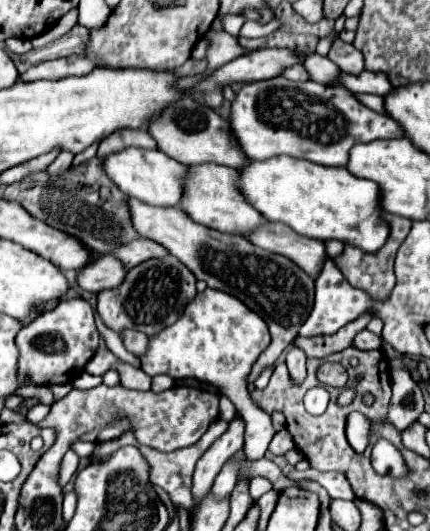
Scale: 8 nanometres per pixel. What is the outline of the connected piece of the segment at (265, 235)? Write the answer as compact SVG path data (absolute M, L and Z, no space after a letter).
M266 223L254 229L248 235L256 247L262 247L270 253L278 253L294 261L300 269L304 269L312 279L318 279L326 261L326 245L318 239L306 239L296 231L290 231L284 223Z

